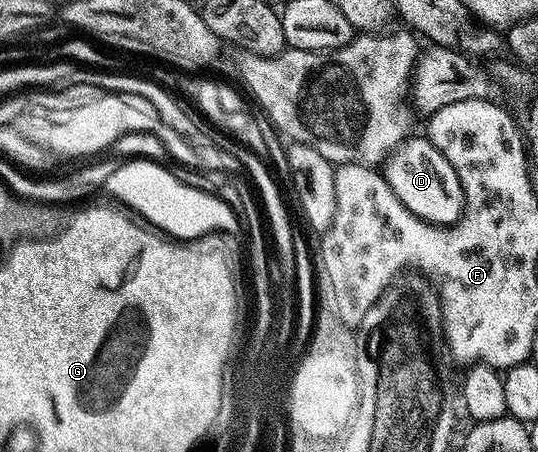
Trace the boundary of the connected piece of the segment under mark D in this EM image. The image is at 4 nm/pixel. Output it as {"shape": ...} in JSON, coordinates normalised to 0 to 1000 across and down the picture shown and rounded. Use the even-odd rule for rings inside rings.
{"shape":[[[751,305],[717,345],[708,369],[708,385],[717,396],[723,418],[777,485],[794,493],[829,498],[844,493],[861,469],[861,420],[849,383],[820,336],[801,319],[799,308]]]}

